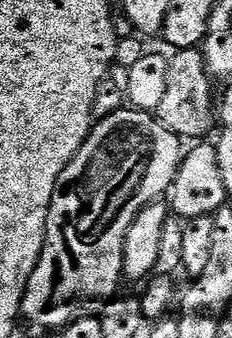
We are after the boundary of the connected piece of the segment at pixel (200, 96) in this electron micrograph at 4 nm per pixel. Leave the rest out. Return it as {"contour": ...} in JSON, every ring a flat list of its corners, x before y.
{"contour":[[200,47,179,48,169,56,167,70,167,95,156,110,157,120,167,130,180,136,182,141,197,142,215,128,215,98,213,102,214,77,209,74,205,53]]}

